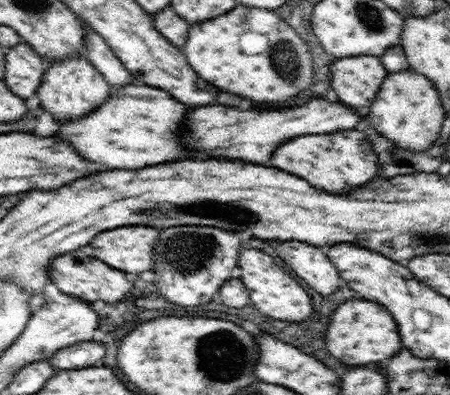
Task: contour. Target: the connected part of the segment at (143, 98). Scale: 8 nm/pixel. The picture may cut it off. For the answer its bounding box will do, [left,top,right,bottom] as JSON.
[55,84,187,169]

